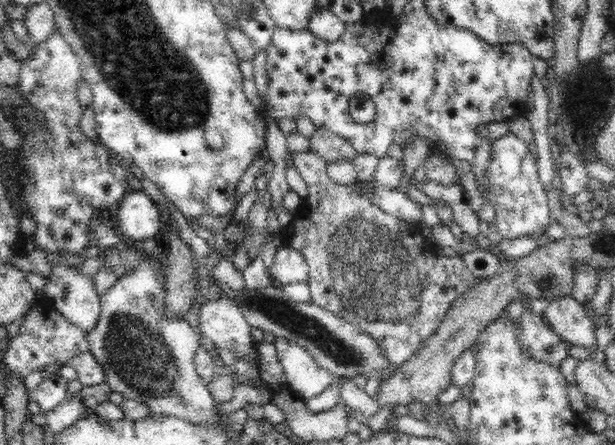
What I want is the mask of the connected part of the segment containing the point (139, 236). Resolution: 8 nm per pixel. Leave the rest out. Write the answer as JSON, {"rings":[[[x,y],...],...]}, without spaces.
{"rings":[[[136,185],[120,199],[117,219],[116,231],[132,243],[142,244],[144,239],[160,234],[159,204]]]}

